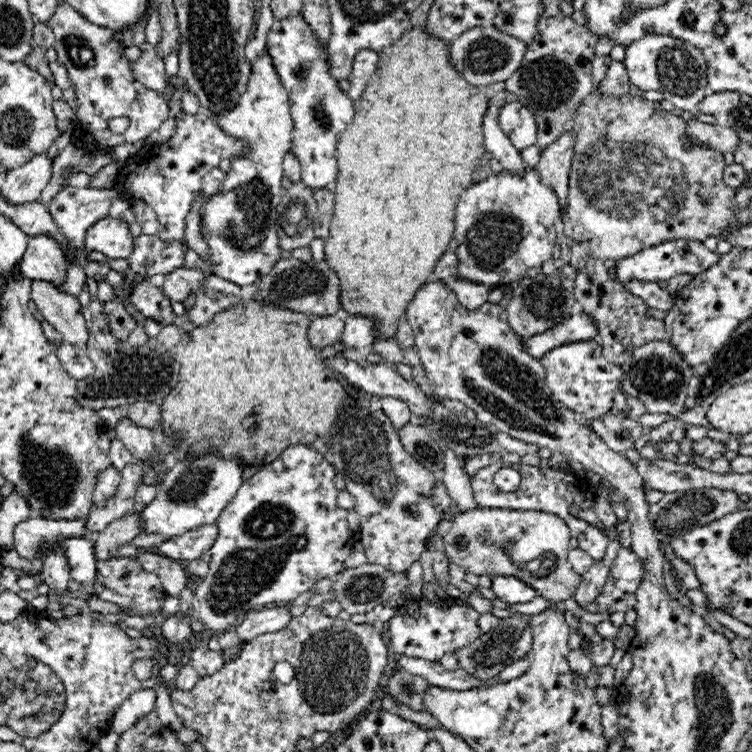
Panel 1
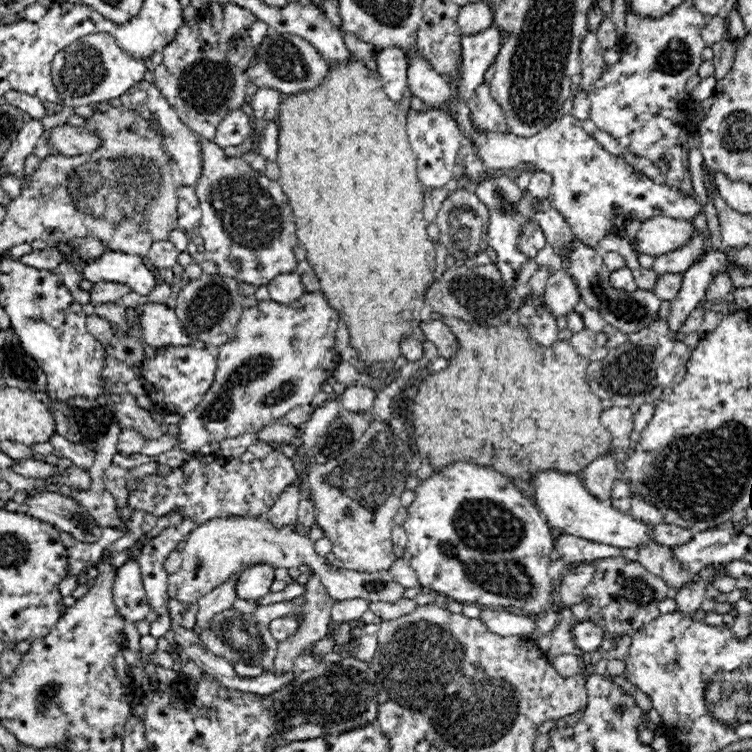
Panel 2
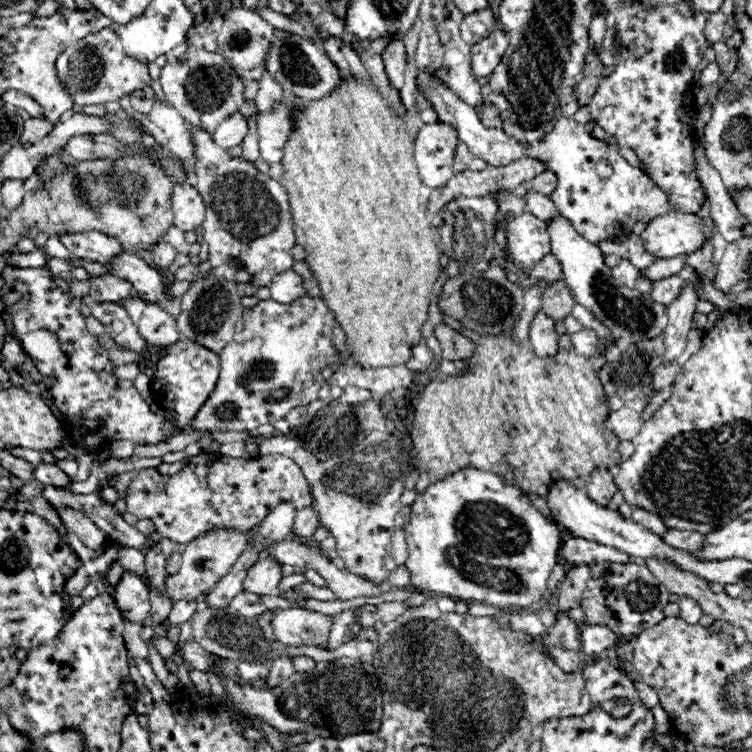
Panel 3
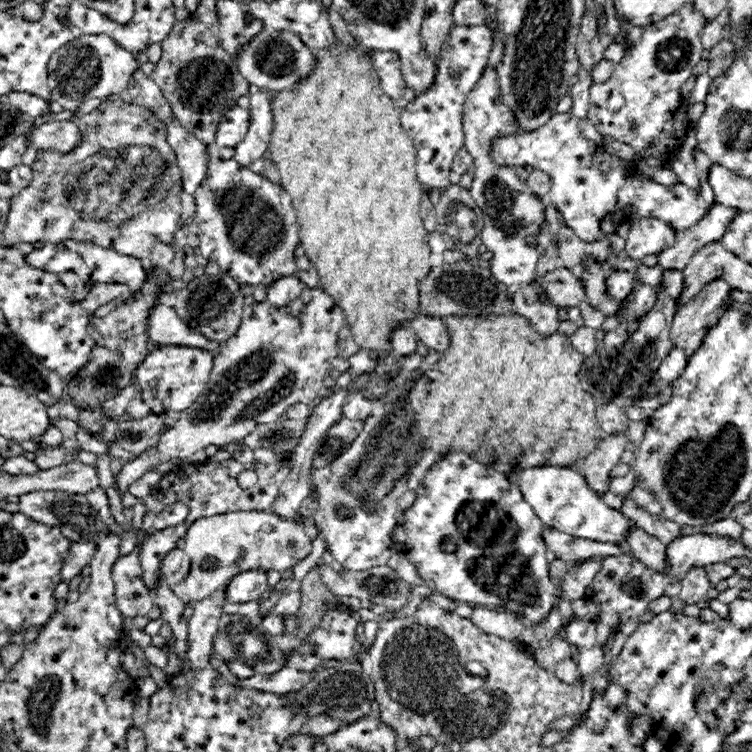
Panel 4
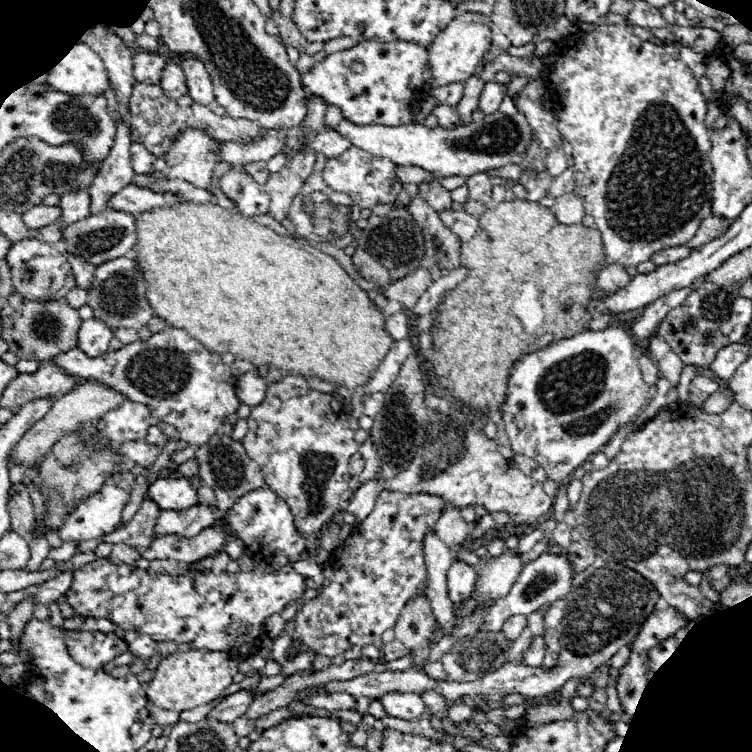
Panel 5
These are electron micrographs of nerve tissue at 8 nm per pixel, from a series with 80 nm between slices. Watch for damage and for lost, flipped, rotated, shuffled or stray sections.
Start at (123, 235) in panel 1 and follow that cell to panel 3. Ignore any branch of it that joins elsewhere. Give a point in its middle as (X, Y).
(676, 234)

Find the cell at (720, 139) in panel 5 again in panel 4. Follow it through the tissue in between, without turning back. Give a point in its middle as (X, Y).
(689, 552)

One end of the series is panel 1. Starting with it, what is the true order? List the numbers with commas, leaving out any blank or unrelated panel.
1, 4, 2, 3, 5

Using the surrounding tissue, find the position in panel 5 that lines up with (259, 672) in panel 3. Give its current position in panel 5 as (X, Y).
(534, 652)

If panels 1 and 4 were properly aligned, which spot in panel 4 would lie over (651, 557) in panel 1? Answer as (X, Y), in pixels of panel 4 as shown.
(100, 557)

